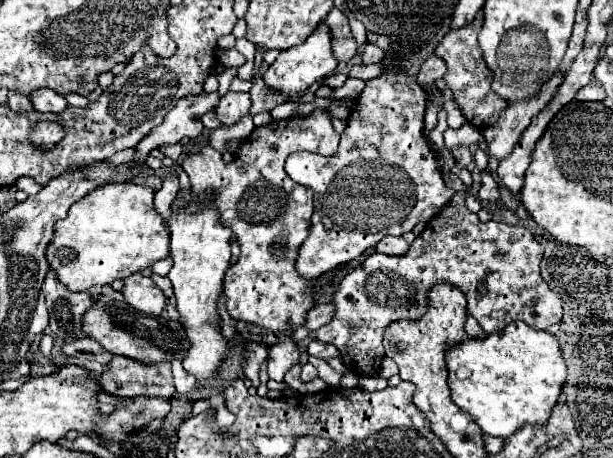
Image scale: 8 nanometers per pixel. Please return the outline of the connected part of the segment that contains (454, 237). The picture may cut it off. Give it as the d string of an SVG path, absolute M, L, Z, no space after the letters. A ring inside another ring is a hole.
M464 192L454 194L450 204L426 224L424 232L412 242L410 250L402 258L386 256L378 252L368 254L366 260L356 270L346 274L344 280L340 282L332 302L336 314L328 324L324 324L316 332L316 338L320 342L334 344L342 354L340 356L342 362L356 374L370 374L370 376L378 374L380 362L384 358L384 348L382 348L384 328L390 322L402 318L418 320L426 312L426 290L442 280L458 286L466 294L468 314L472 314L478 320L478 324L486 334L502 330L502 326L510 324L512 320L524 320L528 326L538 330L546 330L548 326L560 322L562 300L556 292L550 290L550 286L540 276L540 260L544 254L542 244L536 242L532 232L526 230L524 226L510 226L494 220L480 222L480 218L464 206L464 196L466 196Z

